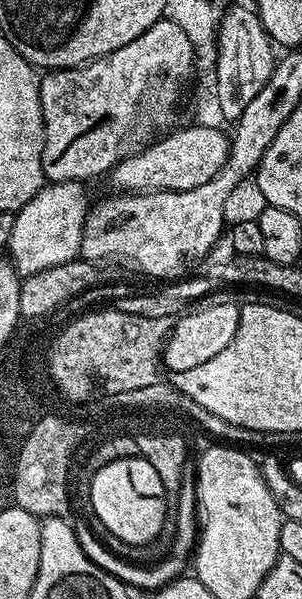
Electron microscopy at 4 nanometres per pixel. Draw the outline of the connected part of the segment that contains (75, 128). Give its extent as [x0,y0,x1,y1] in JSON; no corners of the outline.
[39,19,195,182]

